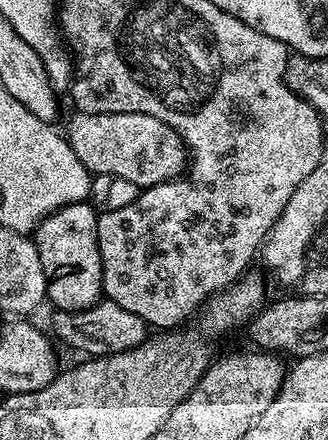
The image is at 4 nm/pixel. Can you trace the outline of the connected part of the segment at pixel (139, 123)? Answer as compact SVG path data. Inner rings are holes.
M72 113L66 138L74 157L78 157L93 176L113 174L132 181L140 189L181 178L190 163L190 152L184 146L184 138L170 129L170 125L158 121L158 117L146 113Z

